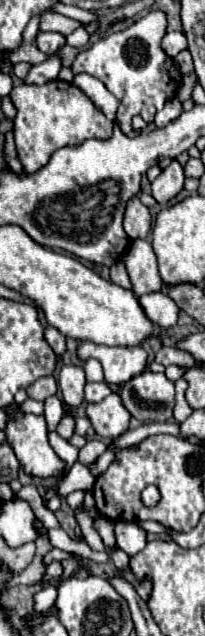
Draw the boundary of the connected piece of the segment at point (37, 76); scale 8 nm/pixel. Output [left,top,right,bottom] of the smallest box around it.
[24,56,62,84]

